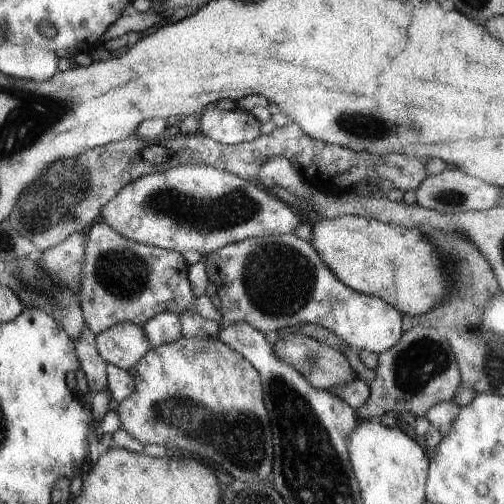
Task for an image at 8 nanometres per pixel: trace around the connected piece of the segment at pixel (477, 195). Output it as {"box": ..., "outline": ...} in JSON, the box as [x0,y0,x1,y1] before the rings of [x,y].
{"box":[415,167,501,215],"outline":[[[448,167],[435,175],[427,175],[415,190],[417,203],[424,208],[453,215],[464,211],[483,211],[496,206],[501,188],[468,176],[459,168]]]}

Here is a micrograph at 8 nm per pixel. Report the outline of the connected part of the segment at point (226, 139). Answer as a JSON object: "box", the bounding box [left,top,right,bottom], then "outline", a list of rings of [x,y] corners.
{"box":[197,106,261,146],"outline":[[[209,106],[202,110],[197,132],[216,142],[232,146],[253,141],[260,135],[261,125],[249,112],[236,108],[227,111]]]}

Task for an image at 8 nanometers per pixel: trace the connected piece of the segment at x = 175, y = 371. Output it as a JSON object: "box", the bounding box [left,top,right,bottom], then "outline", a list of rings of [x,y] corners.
{"box":[117,335,274,482],"outline":[[[215,335],[180,337],[173,343],[150,347],[134,365],[134,370],[134,390],[119,402],[117,409],[121,428],[125,428],[144,446],[157,444],[179,448],[180,451],[188,450],[192,454],[214,460],[238,480],[262,482],[264,478],[268,478],[274,460],[273,432],[264,402],[261,376],[245,356],[226,346]]]}

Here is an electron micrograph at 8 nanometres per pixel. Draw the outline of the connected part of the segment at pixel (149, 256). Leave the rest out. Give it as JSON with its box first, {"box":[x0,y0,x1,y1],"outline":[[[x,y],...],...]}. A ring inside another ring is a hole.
{"box":[79,220,221,336],"outline":[[[102,220],[94,222],[85,232],[81,270],[79,298],[85,325],[96,336],[122,321],[143,327],[153,316],[164,311],[172,311],[180,318],[188,311],[206,320],[220,322],[221,308],[212,305],[205,294],[196,296],[192,293],[188,267],[181,252],[134,242],[120,236]]]}

